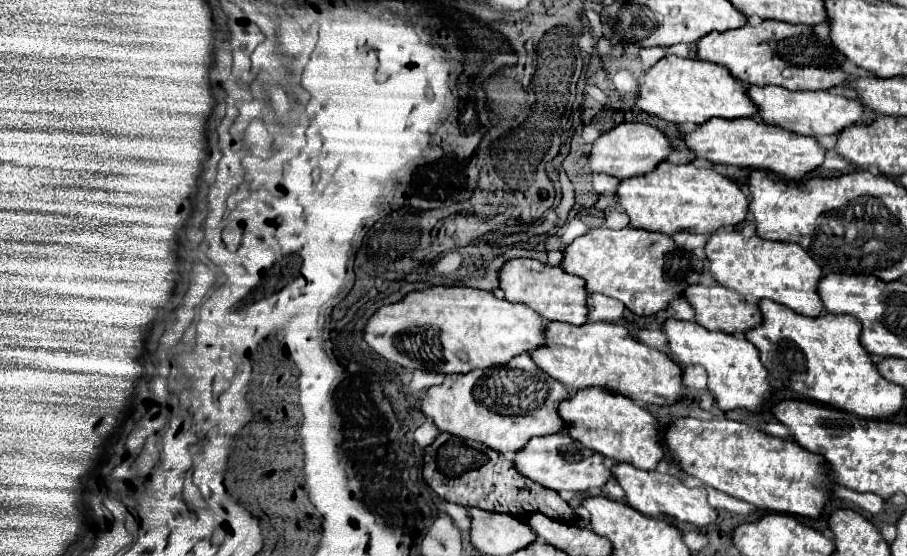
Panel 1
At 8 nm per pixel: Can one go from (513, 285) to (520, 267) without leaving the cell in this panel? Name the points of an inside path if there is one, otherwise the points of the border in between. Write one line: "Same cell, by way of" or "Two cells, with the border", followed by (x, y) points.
Same cell, by way of (517, 280)

